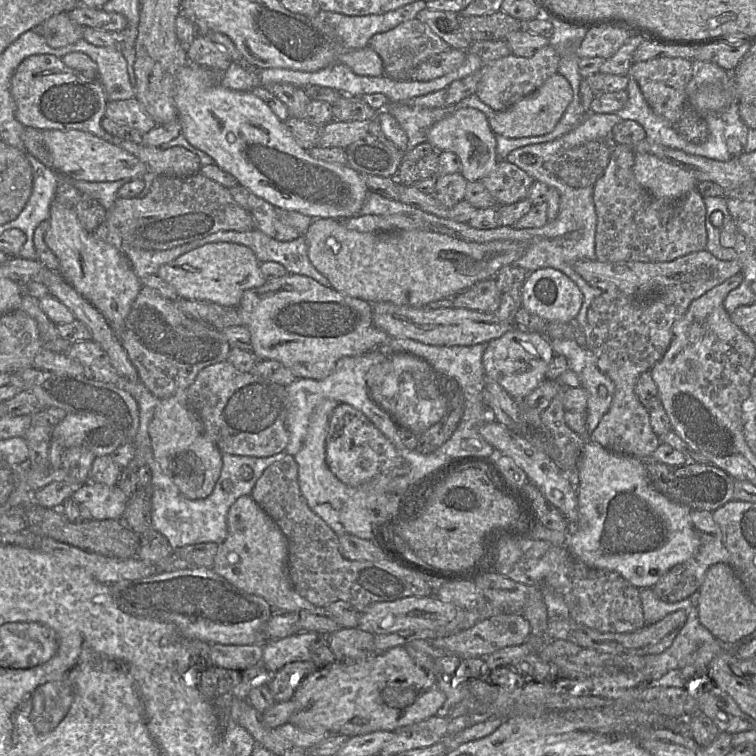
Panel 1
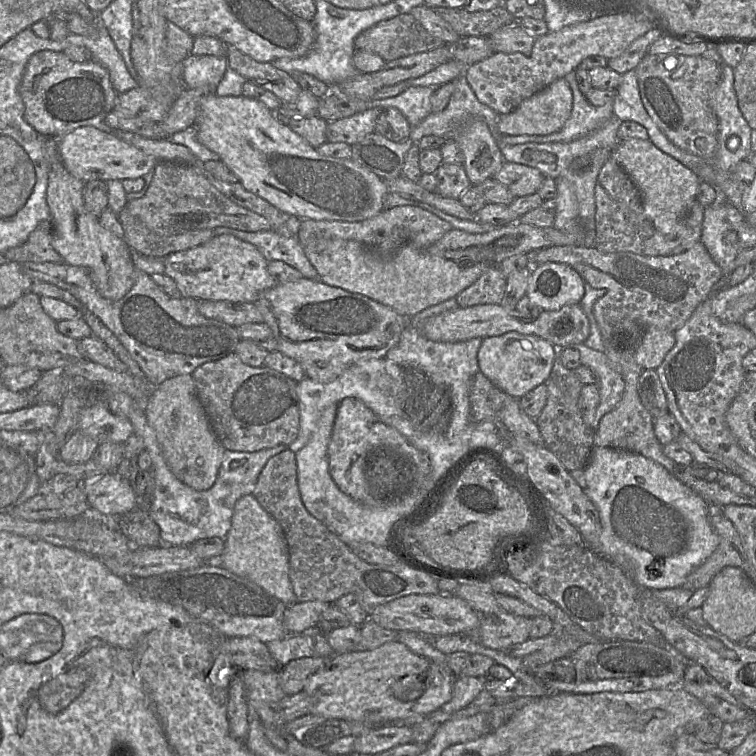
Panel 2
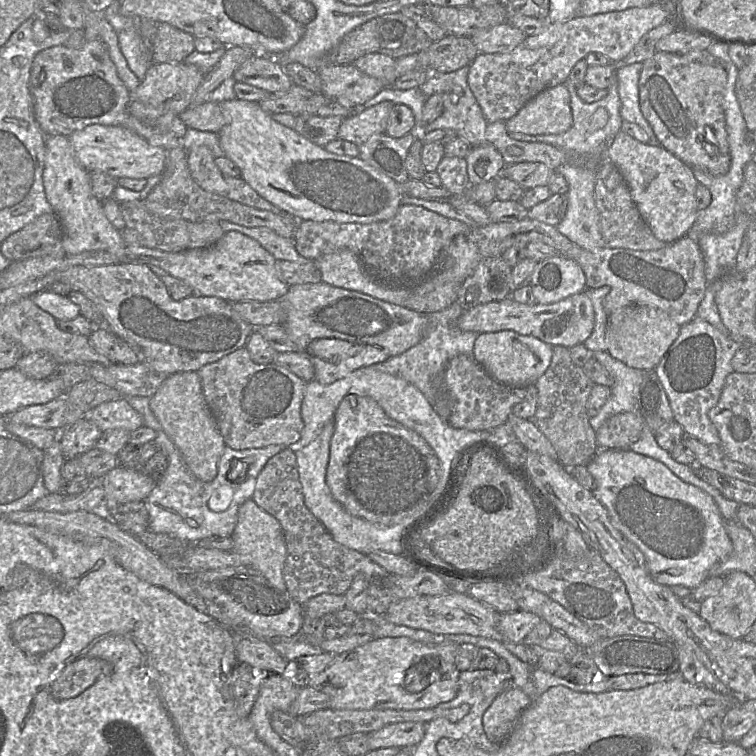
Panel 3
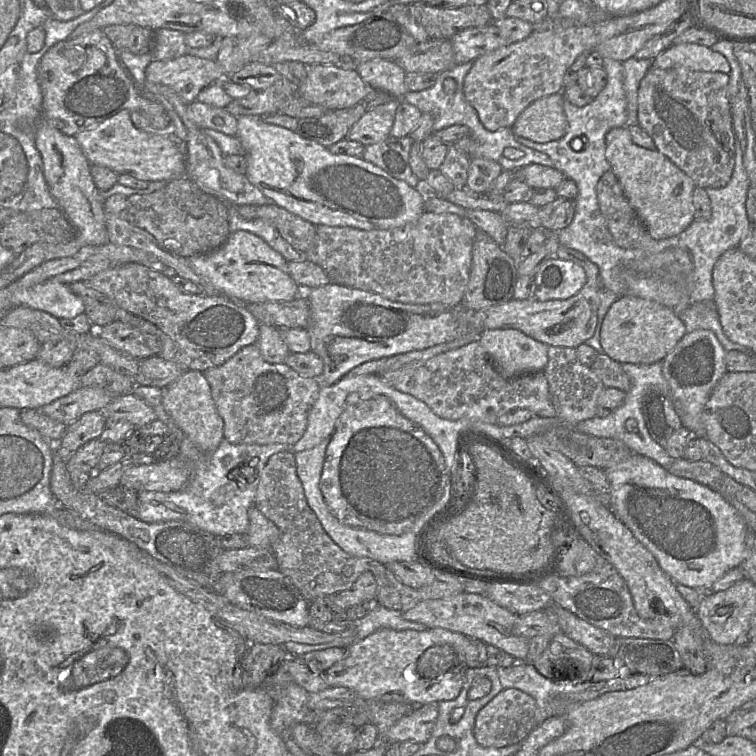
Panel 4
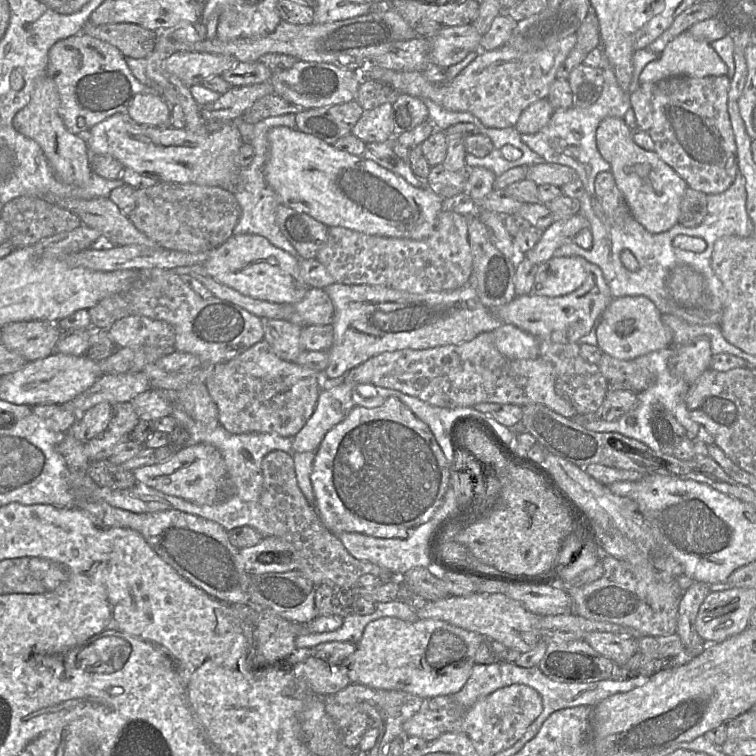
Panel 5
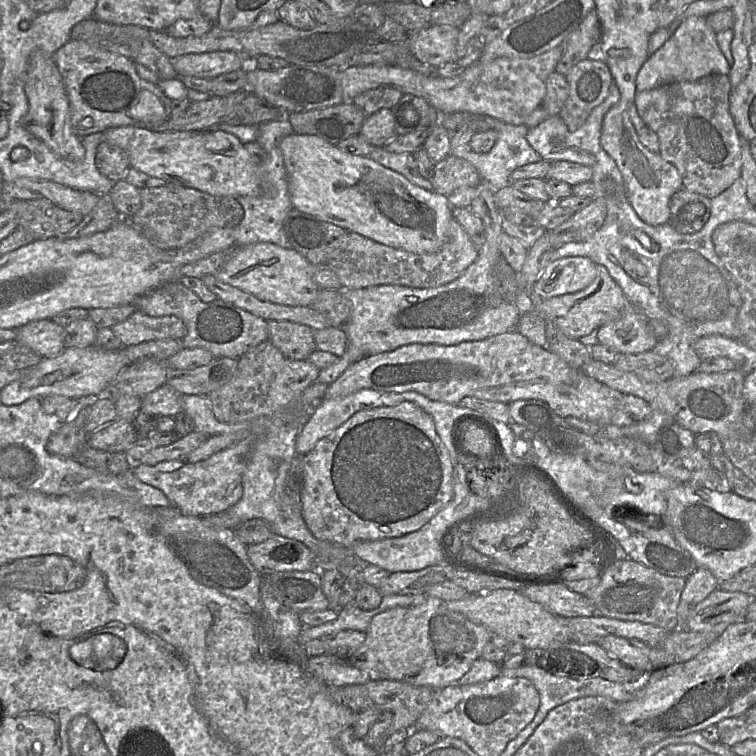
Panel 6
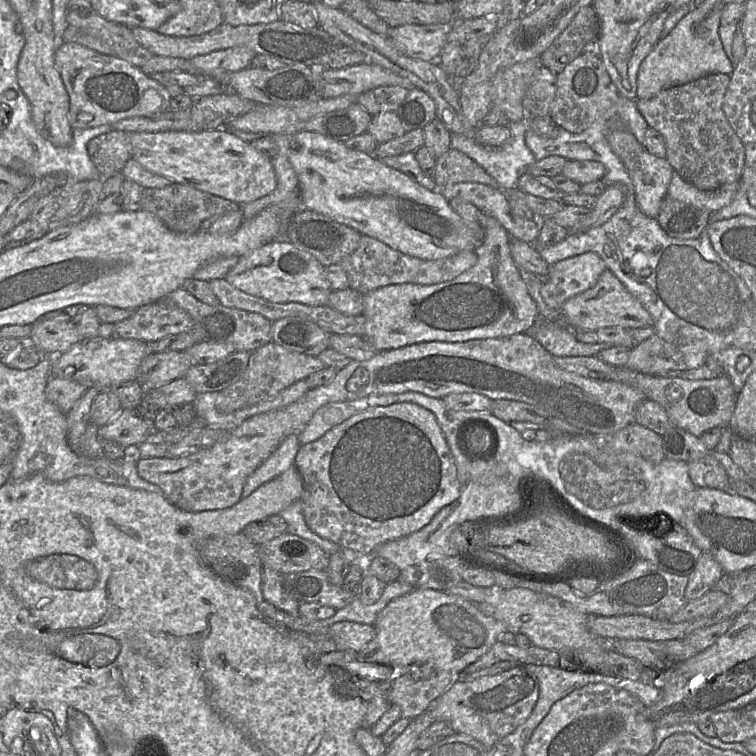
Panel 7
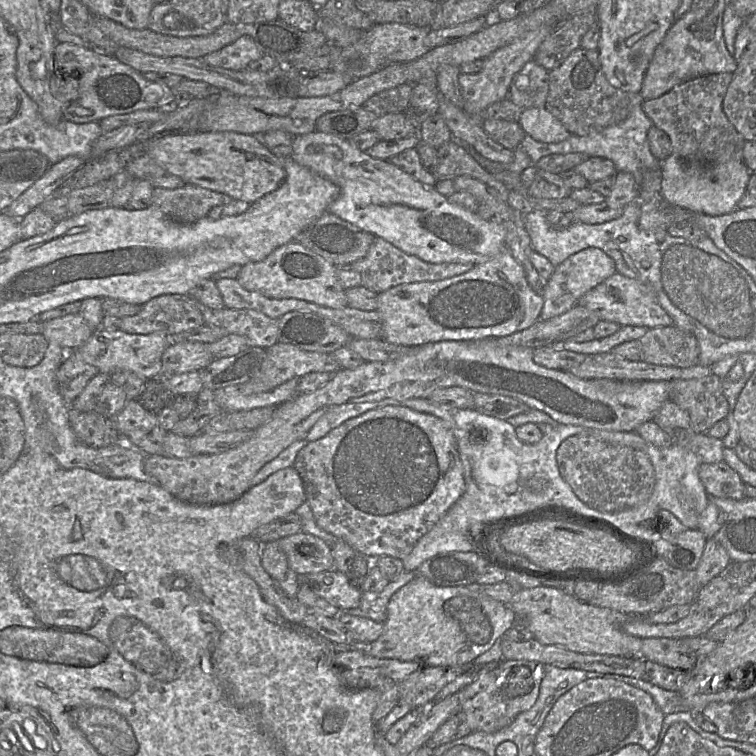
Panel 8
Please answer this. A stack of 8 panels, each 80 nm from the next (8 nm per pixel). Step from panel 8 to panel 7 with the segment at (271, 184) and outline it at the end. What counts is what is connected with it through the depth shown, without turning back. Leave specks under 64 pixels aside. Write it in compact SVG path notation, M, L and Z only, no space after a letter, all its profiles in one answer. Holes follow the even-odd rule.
M226 129L130 133L132 155L145 169L172 183L189 185L243 204L256 201L276 188L272 159Z

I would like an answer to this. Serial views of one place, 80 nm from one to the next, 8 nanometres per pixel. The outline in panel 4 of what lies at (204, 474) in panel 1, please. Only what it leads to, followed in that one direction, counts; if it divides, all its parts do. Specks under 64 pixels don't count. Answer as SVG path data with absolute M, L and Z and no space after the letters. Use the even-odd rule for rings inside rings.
M188 370L162 390L162 405L174 425L202 452L206 454L214 452L224 439L224 422L218 413L209 383L203 373Z

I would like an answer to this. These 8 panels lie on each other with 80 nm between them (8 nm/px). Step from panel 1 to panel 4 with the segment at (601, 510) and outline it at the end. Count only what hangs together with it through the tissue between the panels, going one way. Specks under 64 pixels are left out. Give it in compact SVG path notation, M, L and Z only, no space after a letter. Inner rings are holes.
M638 454L604 471L610 484L607 506L676 584L709 591L715 581L748 557L747 536L751 531L739 512L717 491L674 476Z

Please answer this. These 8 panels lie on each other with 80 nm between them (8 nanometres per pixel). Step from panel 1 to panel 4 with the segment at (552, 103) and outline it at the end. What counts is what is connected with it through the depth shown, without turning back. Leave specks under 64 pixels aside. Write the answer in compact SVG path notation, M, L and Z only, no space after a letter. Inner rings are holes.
M561 92L535 100L517 117L511 126L512 131L540 143L560 139L568 128L564 100Z

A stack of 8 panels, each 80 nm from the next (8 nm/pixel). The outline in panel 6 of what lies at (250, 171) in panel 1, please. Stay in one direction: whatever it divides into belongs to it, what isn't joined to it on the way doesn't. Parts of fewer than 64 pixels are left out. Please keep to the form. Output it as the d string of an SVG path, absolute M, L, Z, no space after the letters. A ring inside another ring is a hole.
M296 134L280 142L294 209L355 232L375 242L416 254L439 250L453 217L447 196L428 191L369 156L340 150L315 136Z

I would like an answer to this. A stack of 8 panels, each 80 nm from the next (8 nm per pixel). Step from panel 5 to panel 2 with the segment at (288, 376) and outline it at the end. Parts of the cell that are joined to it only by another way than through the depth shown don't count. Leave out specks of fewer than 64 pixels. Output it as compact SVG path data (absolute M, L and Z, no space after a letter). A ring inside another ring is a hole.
M235 352L200 365L194 370L192 377L196 394L211 428L226 450L256 452L278 445L289 446L297 439L300 431L300 409L295 380L266 366L248 366Z

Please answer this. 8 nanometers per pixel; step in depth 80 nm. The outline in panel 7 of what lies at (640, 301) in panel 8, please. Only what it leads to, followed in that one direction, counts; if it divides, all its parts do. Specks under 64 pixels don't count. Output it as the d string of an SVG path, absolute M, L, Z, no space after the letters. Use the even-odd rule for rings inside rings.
M609 269L602 272L595 286L566 300L560 316L563 324L573 331L597 331L610 326L642 328L654 324L650 314Z

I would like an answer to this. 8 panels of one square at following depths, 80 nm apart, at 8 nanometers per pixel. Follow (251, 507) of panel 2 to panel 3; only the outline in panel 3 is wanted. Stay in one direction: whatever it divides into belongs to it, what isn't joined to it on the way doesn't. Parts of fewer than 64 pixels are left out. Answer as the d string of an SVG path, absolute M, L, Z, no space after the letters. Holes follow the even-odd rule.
M252 499L245 501L238 510L238 522L233 534L233 551L241 555L241 564L259 571L270 584L281 591L287 591L283 569L287 557L287 545L280 522L263 510Z

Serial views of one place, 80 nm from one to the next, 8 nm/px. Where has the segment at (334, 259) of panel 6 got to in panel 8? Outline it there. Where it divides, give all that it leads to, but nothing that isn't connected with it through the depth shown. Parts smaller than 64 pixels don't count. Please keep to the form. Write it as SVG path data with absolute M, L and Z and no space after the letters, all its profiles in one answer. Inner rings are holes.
M375 237L368 253L364 258L350 265L361 276L361 286L375 292L382 293L391 287L414 283L439 281L462 275L471 270L475 265L471 263L429 263L420 258L409 255L398 249L383 238Z

